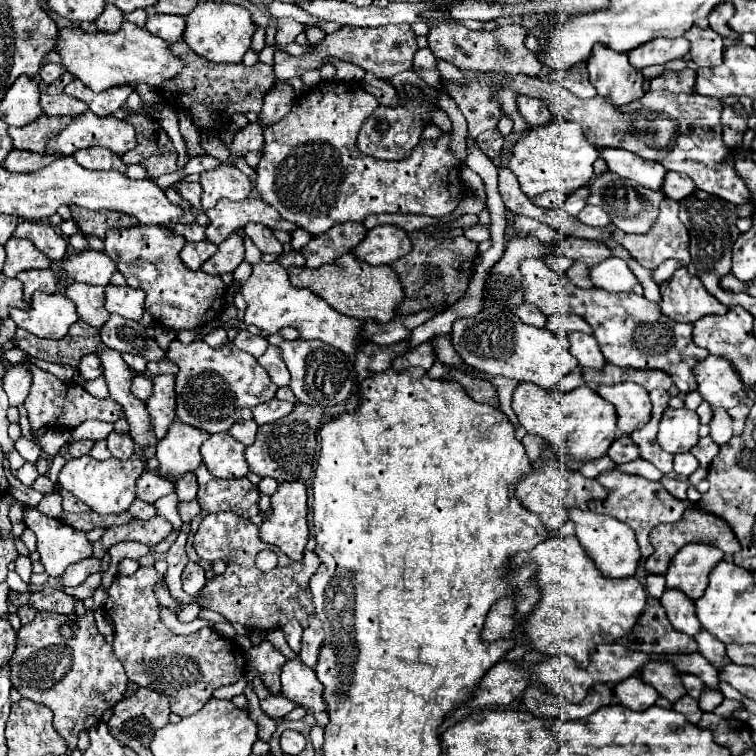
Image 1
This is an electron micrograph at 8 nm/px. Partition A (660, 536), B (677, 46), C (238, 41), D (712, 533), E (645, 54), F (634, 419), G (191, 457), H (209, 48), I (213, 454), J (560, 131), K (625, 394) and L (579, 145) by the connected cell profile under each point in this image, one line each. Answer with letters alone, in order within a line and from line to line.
A D
B E
C H
F K
G
I
J L

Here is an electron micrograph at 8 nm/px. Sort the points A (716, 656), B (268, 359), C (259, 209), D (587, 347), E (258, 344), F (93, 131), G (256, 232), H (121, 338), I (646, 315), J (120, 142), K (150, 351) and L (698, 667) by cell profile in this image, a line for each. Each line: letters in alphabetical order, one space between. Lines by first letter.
A
B
C
D
E
F J
G
H K
I
L

